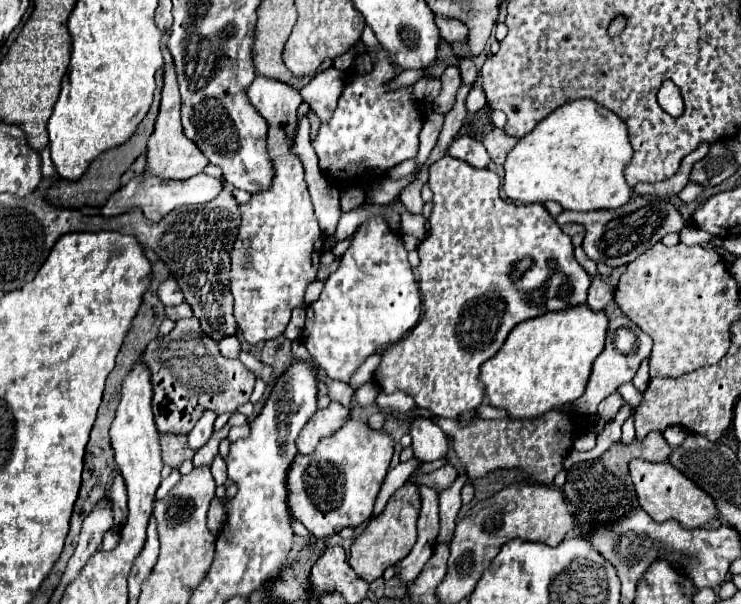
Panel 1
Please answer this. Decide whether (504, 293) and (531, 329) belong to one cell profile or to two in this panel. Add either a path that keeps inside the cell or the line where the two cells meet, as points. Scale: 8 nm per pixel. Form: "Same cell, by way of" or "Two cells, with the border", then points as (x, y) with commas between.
Two cells, with the border (499, 352), (507, 340), (508, 334), (518, 324), (524, 323), (529, 319), (536, 319), (536, 316), (547, 315), (548, 312), (563, 311), (565, 308)

